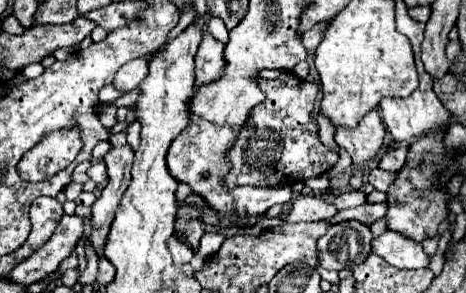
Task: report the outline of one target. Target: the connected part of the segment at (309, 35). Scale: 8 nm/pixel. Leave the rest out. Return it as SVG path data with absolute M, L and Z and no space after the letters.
M316 24L312 30L308 30L306 34L302 34L302 44L304 44L304 48L308 50L308 58L306 58L306 62L310 64L310 70L312 70L312 72L314 72L314 62L312 62L312 58L314 58L316 46L320 44L322 28L324 28L324 24Z

